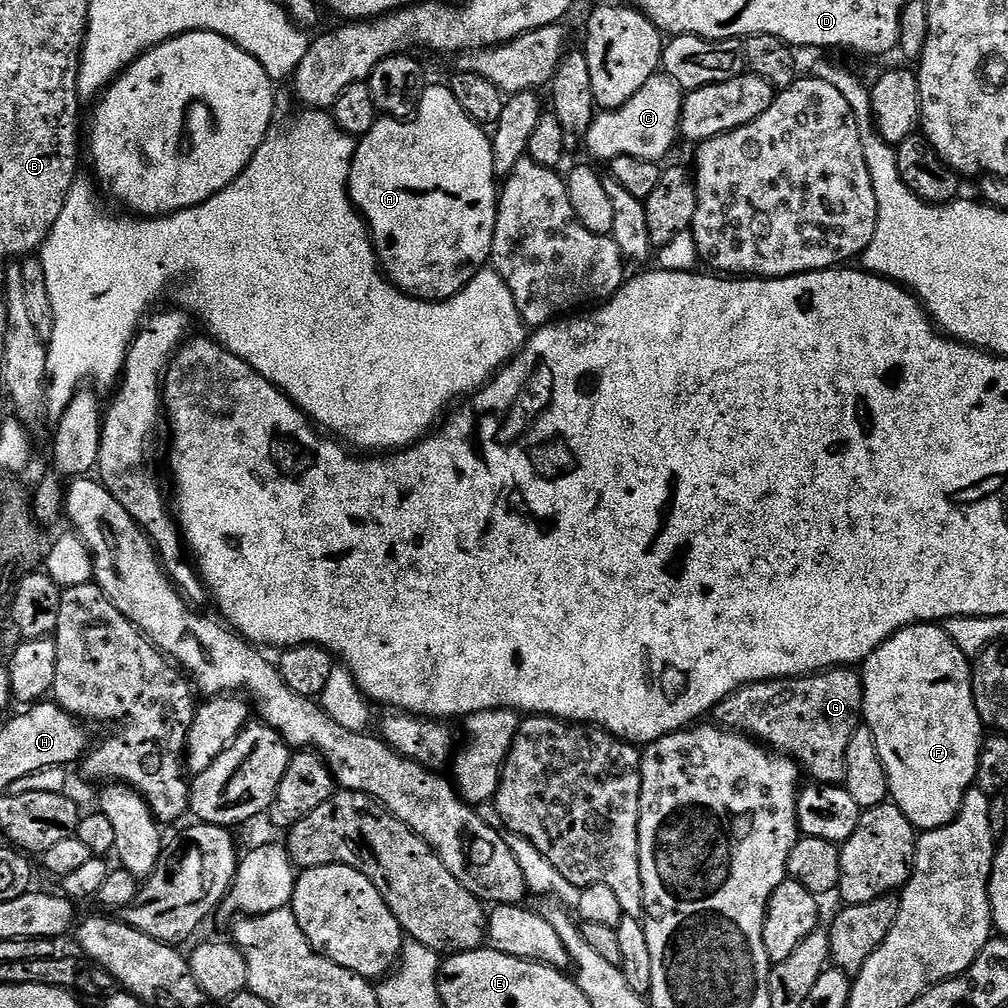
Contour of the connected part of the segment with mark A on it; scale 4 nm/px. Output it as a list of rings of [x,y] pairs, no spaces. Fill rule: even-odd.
[[[436,83],[422,94],[415,116],[406,120],[377,119],[376,125],[365,136],[359,137],[356,153],[352,159],[352,169],[348,175],[348,195],[352,197],[352,203],[356,205],[357,212],[364,217],[368,230],[372,234],[372,247],[376,250],[376,259],[384,275],[407,296],[413,296],[419,300],[449,300],[451,296],[461,292],[491,261],[498,207],[498,177],[494,170],[494,154],[486,147],[489,140],[489,133],[472,120],[470,114],[462,110],[462,106],[458,106],[458,98],[454,98],[451,87],[444,85],[443,88]],[[444,140],[452,140],[452,148],[456,151],[456,161],[453,162],[452,168],[444,168],[442,161],[435,160],[436,152],[444,152],[448,148]]]

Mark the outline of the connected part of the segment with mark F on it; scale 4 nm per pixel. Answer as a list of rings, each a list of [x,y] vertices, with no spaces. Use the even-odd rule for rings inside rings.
[[[939,623],[911,624],[908,628],[903,628],[901,632],[895,632],[887,642],[878,646],[878,650],[874,650],[868,655],[867,660],[863,661],[862,664],[862,679],[864,681],[864,714],[862,720],[874,734],[874,742],[878,742],[878,758],[882,758],[882,766],[886,766],[888,795],[891,803],[900,807],[902,814],[906,814],[906,818],[918,830],[946,826],[956,817],[966,794],[975,785],[980,748],[986,739],[986,726],[980,721],[980,715],[976,709],[974,668],[969,657],[964,656],[962,650],[958,650],[958,646],[954,646],[950,634],[946,634],[946,630]]]

